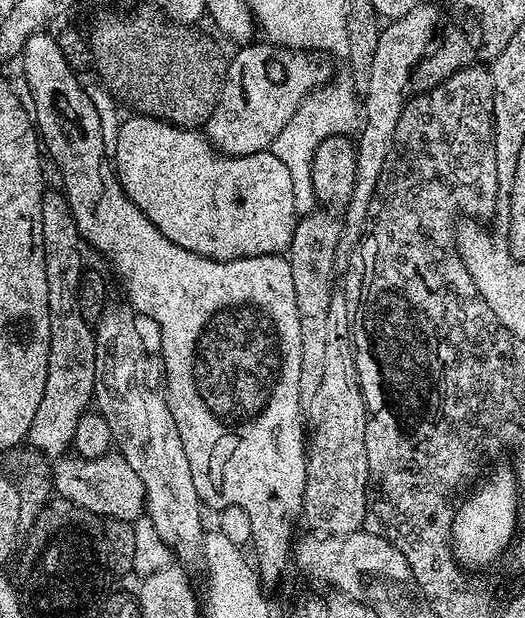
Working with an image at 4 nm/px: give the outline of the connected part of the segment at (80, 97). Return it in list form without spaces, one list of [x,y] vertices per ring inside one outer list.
[[[40,30],[27,39],[21,53],[23,60],[23,80],[27,83],[27,92],[31,95],[29,108],[33,113],[35,127],[39,133],[42,147],[51,155],[53,163],[59,167],[63,175],[61,191],[67,197],[67,205],[75,219],[75,225],[80,237],[87,240],[111,263],[111,268],[123,279],[123,288],[127,291],[126,303],[130,304],[135,311],[142,316],[153,318],[161,330],[161,346],[163,347],[163,371],[167,386],[167,405],[173,414],[173,422],[177,422],[177,434],[181,434],[181,446],[185,446],[185,458],[189,458],[189,470],[193,474],[193,486],[197,486],[197,494],[200,501],[208,509],[222,510],[225,508],[240,508],[249,514],[249,526],[251,527],[251,544],[259,547],[259,560],[257,559],[257,571],[262,583],[275,584],[283,576],[287,564],[293,560],[293,539],[291,535],[295,532],[295,523],[300,523],[303,514],[303,499],[305,498],[305,486],[307,485],[307,450],[308,441],[305,439],[305,428],[303,432],[303,420],[305,424],[304,405],[299,398],[301,390],[301,314],[297,314],[297,290],[293,290],[293,270],[291,261],[286,255],[276,254],[274,256],[250,256],[249,258],[237,258],[236,260],[210,260],[201,254],[193,254],[189,250],[181,250],[177,242],[169,242],[165,234],[125,194],[121,186],[119,176],[115,172],[114,163],[105,152],[105,143],[102,142],[101,120],[97,114],[97,107],[90,101],[90,94],[86,87],[79,85],[76,69],[65,62],[65,54],[61,54],[61,46],[50,31]]]

